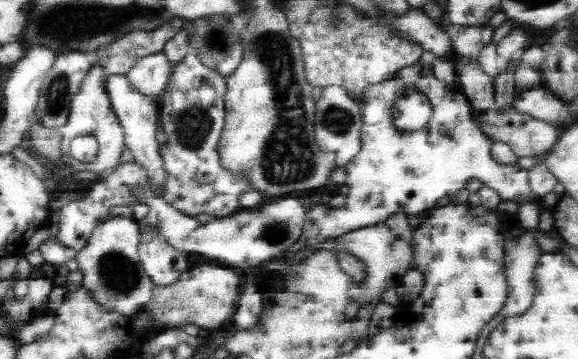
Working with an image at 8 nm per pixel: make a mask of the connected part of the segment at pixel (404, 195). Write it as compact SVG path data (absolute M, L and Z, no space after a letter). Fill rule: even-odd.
M416 63L403 69L397 74L396 79L383 81L369 87L358 100L358 104L362 114L361 147L357 155L343 167L345 181L342 185L349 188L344 204L337 209L328 206L309 209L306 213L307 217L300 240L294 243L279 259L289 258L298 250L309 247L309 245L317 245L317 243L330 238L340 238L341 235L345 235L349 231L385 223L387 218L394 213L417 215L425 209L431 209L445 201L452 201L455 199L457 191L466 188L466 183L472 179L481 180L484 186L493 189L503 201L513 201L519 207L535 204L539 211L545 209L545 206L541 204L542 199L535 196L535 193L530 189L527 170L521 169L518 165L501 165L493 159L491 150L494 141L487 137L485 130L477 123L476 113L469 100L460 90L448 91L446 86L435 78L431 65ZM403 82L416 84L420 92L425 94L432 104L433 114L429 123L420 131L410 132L411 135L407 132L400 132L392 124L391 108L395 103L395 94L398 93Z

